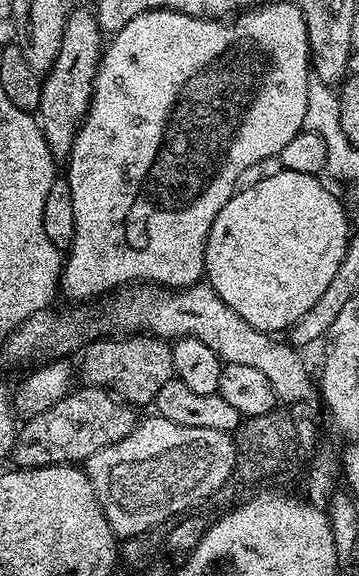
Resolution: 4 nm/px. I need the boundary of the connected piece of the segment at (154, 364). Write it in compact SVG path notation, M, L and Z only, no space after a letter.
M124 334L119 338L97 338L83 349L84 357L78 360L78 376L87 387L103 388L113 396L133 405L151 405L158 390L174 378L172 370L172 344L167 339L151 334Z

